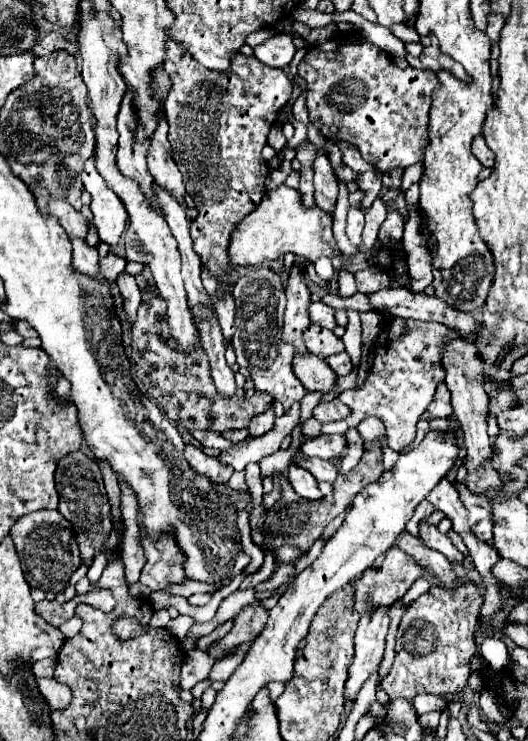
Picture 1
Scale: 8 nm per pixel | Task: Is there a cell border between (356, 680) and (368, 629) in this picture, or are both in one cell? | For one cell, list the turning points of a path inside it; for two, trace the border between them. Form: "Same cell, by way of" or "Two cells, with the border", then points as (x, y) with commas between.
Same cell, by way of (362, 655)

